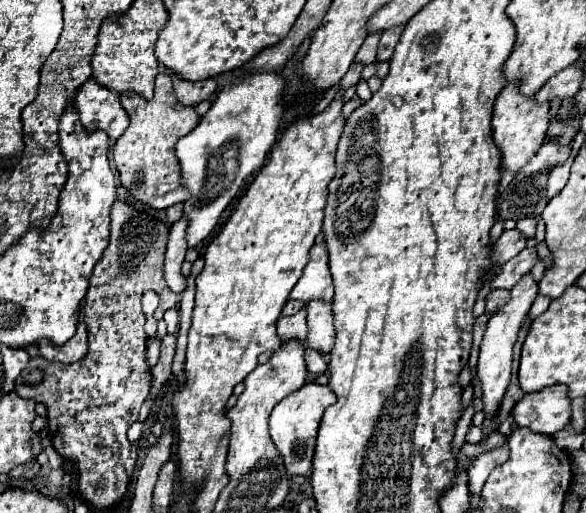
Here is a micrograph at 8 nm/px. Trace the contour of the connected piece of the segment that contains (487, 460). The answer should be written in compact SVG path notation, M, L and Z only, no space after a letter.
M506 436L502 446L480 454L474 460L474 464L470 466L470 470L468 470L470 472L470 482L468 484L470 484L470 494L472 496L478 496L482 492L482 486L484 486L488 474L492 472L492 468L496 468L498 464L504 464L504 460L508 458L508 438L510 436Z

